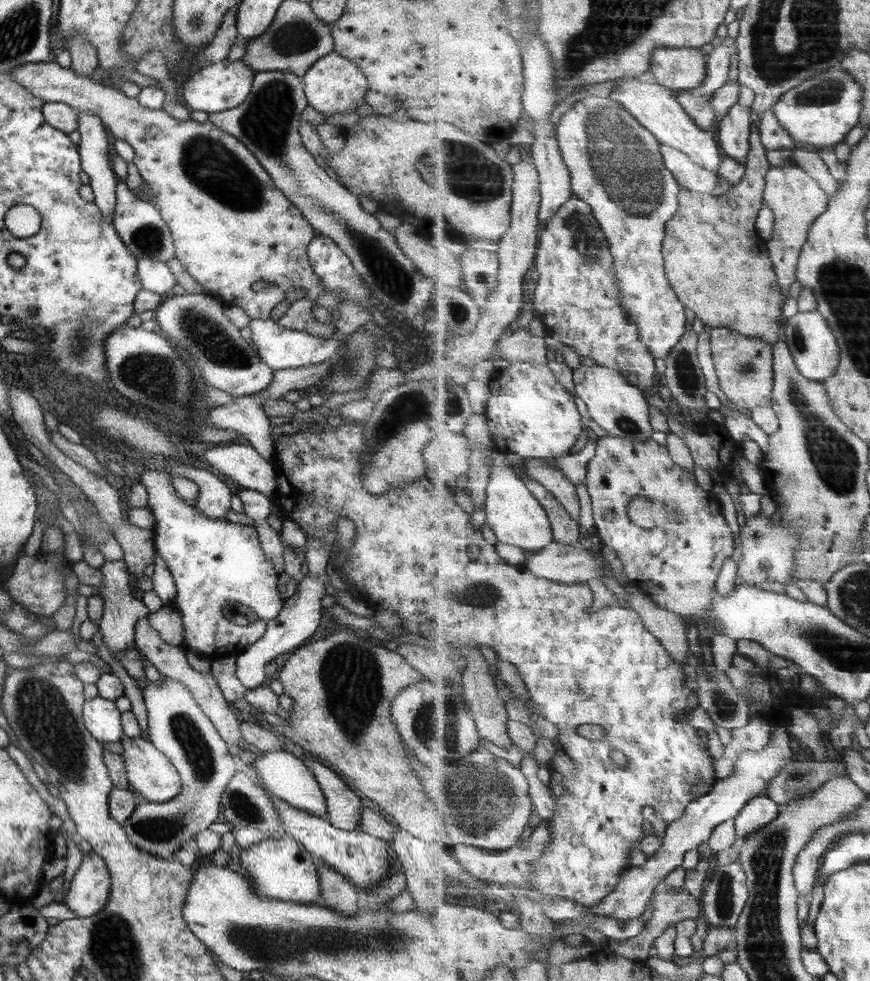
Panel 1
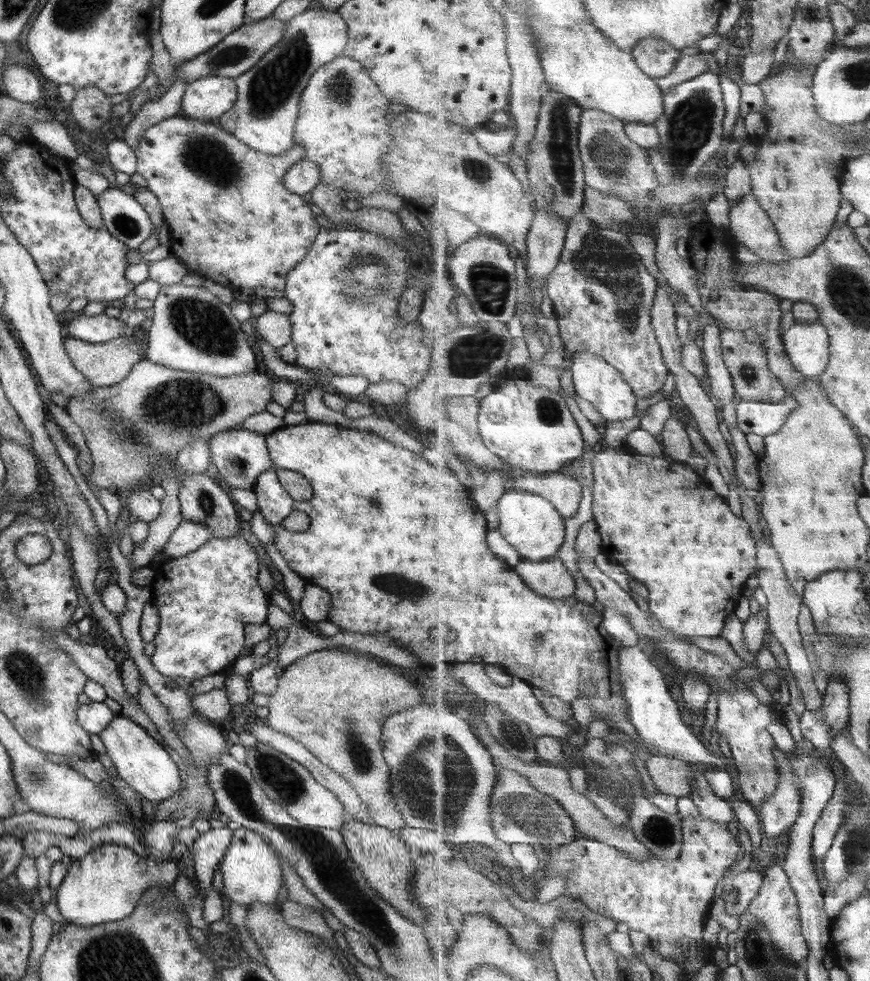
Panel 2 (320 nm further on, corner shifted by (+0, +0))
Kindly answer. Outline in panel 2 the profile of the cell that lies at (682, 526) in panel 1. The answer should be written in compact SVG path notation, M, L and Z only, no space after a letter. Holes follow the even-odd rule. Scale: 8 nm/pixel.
M607 446L603 450L597 449L591 465L594 470L594 484L591 486L593 518L597 521L599 532L602 534L603 553L612 561L621 564L633 579L644 584L649 592L647 600L649 611L666 631L686 639L690 636L721 637L728 616L735 614L735 608L737 608L739 600L743 598L747 578L751 574L755 574L757 570L757 545L755 538L753 538L753 532L751 532L751 526L732 511L726 497L714 491L710 480L706 480L704 476L694 472L691 467L681 461L674 461L667 456L641 455L628 446L617 448Z

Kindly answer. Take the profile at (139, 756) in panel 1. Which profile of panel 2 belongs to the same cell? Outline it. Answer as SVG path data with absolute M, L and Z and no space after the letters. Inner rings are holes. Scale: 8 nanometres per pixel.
M115 714L113 720L99 732L98 736L119 778L149 803L161 803L180 790L180 778L174 762L153 737L131 720L121 714Z

